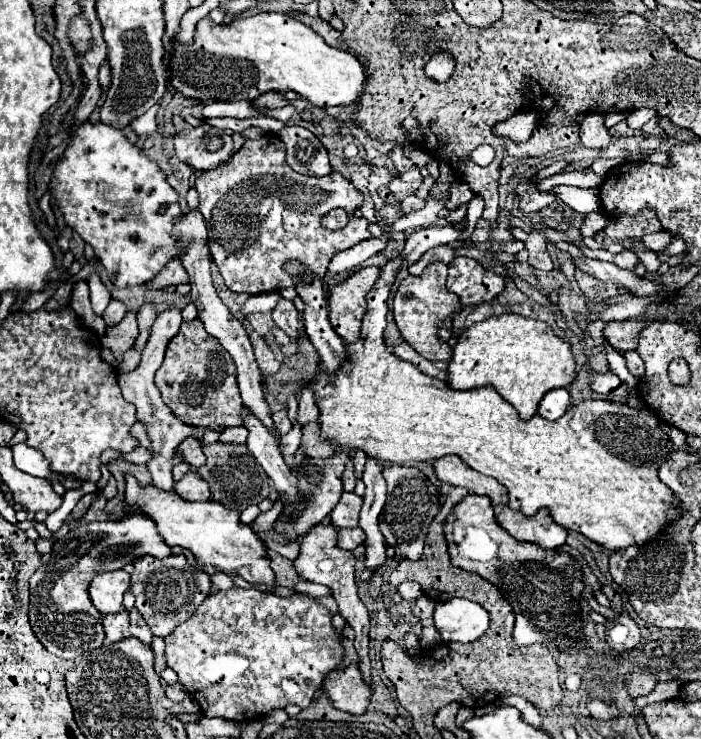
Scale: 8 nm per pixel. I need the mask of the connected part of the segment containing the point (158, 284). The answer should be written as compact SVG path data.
M172 260L152 282L148 282L148 290L162 290L170 284L184 284L188 282L188 274L184 270L184 266L180 266L178 260Z

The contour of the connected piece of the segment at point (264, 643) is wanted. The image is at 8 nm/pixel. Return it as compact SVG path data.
M230 588L210 594L204 604L166 638L168 666L178 674L178 682L196 698L206 718L224 718L232 722L254 720L276 708L298 704L307 708L320 688L322 678L344 658L342 636L332 626L332 614L308 594L280 598L272 592Z

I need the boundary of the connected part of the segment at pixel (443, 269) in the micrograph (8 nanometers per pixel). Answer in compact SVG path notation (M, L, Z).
M434 262L430 264L422 276L408 276L396 296L394 296L394 320L396 320L396 326L402 334L402 338L424 358L428 358L430 362L448 362L450 356L452 356L452 350L446 342L442 342L438 338L438 324L454 314L454 312L460 312L460 300L456 294L450 294L446 290L446 272L448 272L448 266L442 264L442 262Z

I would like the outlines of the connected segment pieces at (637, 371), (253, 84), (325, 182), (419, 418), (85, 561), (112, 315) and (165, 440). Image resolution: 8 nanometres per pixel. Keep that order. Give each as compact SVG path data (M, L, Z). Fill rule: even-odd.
M626 352L624 354L624 360L626 360L626 368L630 370L630 374L640 380L644 376L644 362L638 356L638 352Z
M262 12L256 16L242 16L228 24L212 24L208 18L202 18L196 24L196 34L192 44L182 44L178 38L172 38L172 48L166 52L166 72L168 82L186 98L208 102L234 102L234 100L254 100L264 92L284 92L294 90L308 102L320 108L354 104L364 92L364 66L360 60L340 48L328 46L312 28L304 26L296 18L278 12Z
M264 134L260 140L246 140L244 148L236 152L236 156L214 170L206 170L204 176L196 180L196 190L200 194L200 214L206 220L208 228L208 246L212 260L218 264L220 274L226 286L234 292L262 294L262 292L278 292L282 288L294 286L298 280L290 278L284 270L286 262L298 260L306 264L318 278L324 278L328 272L330 260L362 240L372 238L368 230L368 220L360 220L354 216L354 210L362 206L362 194L340 174L332 172L324 178L310 178L296 174L284 162L284 144L278 134ZM344 208L348 214L348 224L342 230L326 230L322 226L322 218L334 210Z
M450 224L442 228L420 228L410 234L402 254L390 260L382 268L378 282L368 292L366 296L368 310L362 320L360 340L356 340L354 344L346 344L346 350L342 338L334 332L328 320L328 302L326 302L322 280L306 280L306 284L294 286L298 296L304 300L302 322L310 342L316 346L320 360L328 368L328 372L338 370L336 374L328 374L326 368L322 368L320 364L316 374L306 380L308 388L316 396L316 406L320 410L318 422L320 422L322 440L330 440L330 442L336 440L338 446L350 450L364 450L366 456L374 460L394 462L394 466L384 470L384 478L388 484L388 498L380 514L380 532L386 544L394 548L396 558L408 558L408 560L422 558L428 526L440 510L438 508L440 496L436 486L418 468L400 466L400 464L420 462L420 460L432 462L446 454L460 456L470 468L486 476L492 476L500 484L504 484L510 498L508 506L512 510L524 512L524 516L534 516L538 510L546 508L556 524L564 526L566 530L576 530L610 550L628 548L632 544L644 544L650 538L658 536L670 520L678 518L680 508L676 506L678 500L674 500L672 490L662 480L658 480L658 468L670 454L670 446L668 446L670 440L658 428L658 418L650 410L636 410L630 408L628 404L618 404L610 400L584 400L580 404L570 406L568 412L556 422L550 422L538 414L534 414L530 420L524 422L518 418L512 404L508 404L492 386L474 388L466 392L450 390L448 384L444 384L442 380L418 372L418 368L388 352L382 338L382 330L386 328L386 312L388 312L386 302L398 270L410 268L420 260L420 256L426 250L434 246L458 248L460 234L462 230Z
M132 514L126 516L122 520L106 520L106 522L90 522L90 524L80 524L76 528L72 528L64 538L54 542L54 548L50 552L50 556L46 558L46 562L32 574L30 578L30 610L28 610L28 618L30 618L30 626L36 634L36 638L42 642L42 646L62 658L62 660L70 660L70 658L78 658L86 652L92 652L94 648L102 646L104 640L104 628L102 628L102 618L100 612L94 608L94 604L90 602L88 596L88 584L92 580L92 576L96 572L110 572L110 570L120 570L126 564L132 564L136 558L140 556L154 556L154 558L166 558L172 554L170 546L160 538L160 534L156 532L156 524L146 518L144 514Z
M112 300L108 304L108 308L104 310L104 314L102 314L102 320L104 320L106 328L112 328L124 318L124 314L126 314L126 306L122 302L118 302L118 300Z
M166 310L162 312L154 326L152 326L152 332L150 332L150 338L146 342L146 348L142 350L142 360L140 360L140 366L134 370L134 372L128 372L128 374L118 374L118 386L122 390L122 396L136 406L136 420L142 422L146 426L146 432L148 432L148 438L150 438L150 444L152 444L152 460L146 464L148 470L152 472L152 480L154 480L154 486L160 486L164 490L170 490L174 488L174 480L172 480L172 454L176 450L176 446L184 440L184 438L194 437L197 440L202 440L204 430L200 428L192 428L192 426L186 426L182 424L172 412L170 408L164 404L158 388L154 386L154 374L158 370L158 366L162 364L164 360L164 352L166 352L166 342L170 342L178 330L180 330L180 324L182 324L182 314L180 310Z

